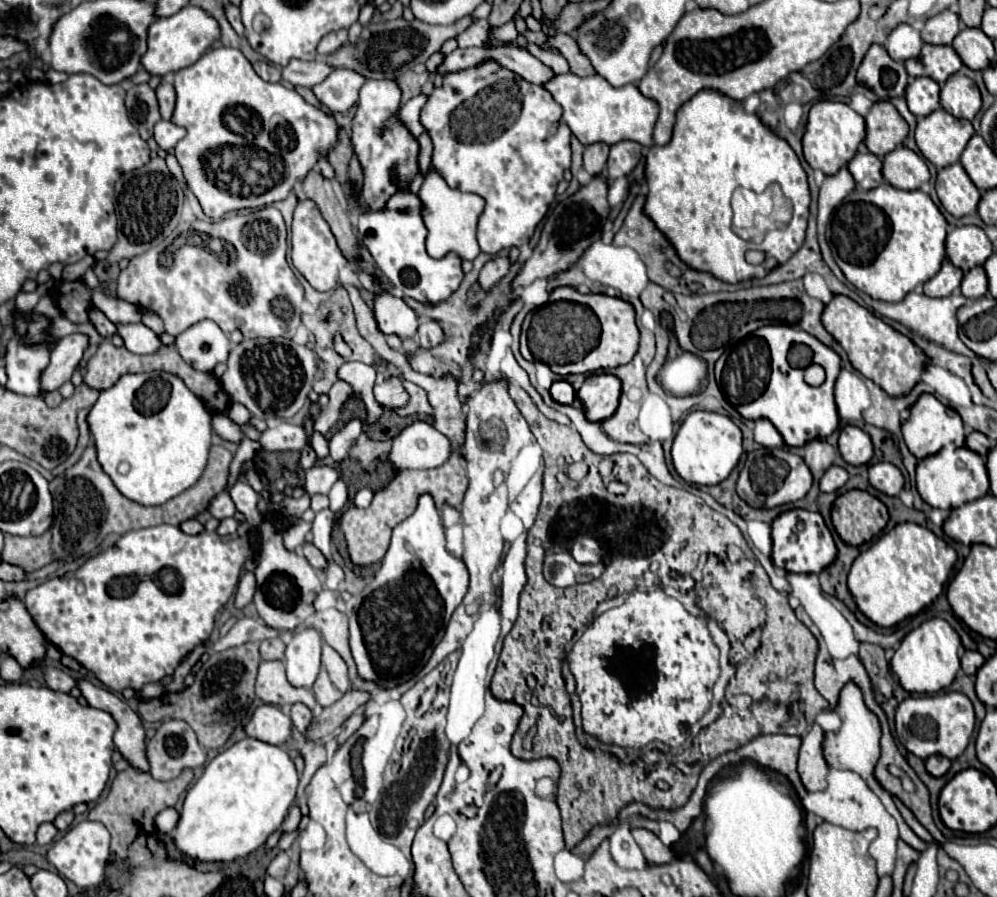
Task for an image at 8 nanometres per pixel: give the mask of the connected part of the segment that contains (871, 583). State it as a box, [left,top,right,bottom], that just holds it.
[848,522,956,628]

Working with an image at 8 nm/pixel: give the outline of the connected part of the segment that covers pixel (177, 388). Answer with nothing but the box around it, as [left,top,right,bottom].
[86,374,212,506]

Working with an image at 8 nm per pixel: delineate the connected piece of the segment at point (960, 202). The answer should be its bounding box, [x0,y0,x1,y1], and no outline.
[936,162,980,218]

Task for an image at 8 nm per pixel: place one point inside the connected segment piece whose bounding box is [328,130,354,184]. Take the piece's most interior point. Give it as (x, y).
(339, 157)

